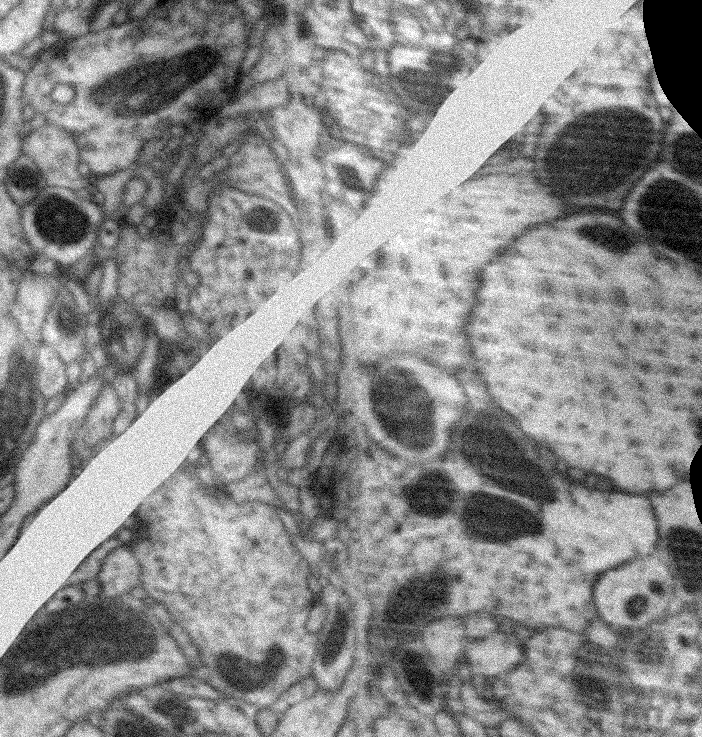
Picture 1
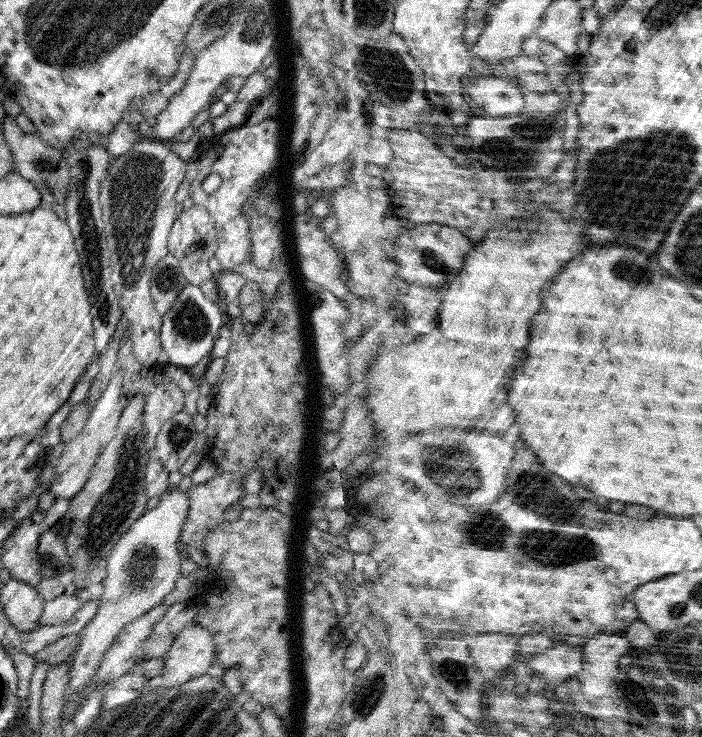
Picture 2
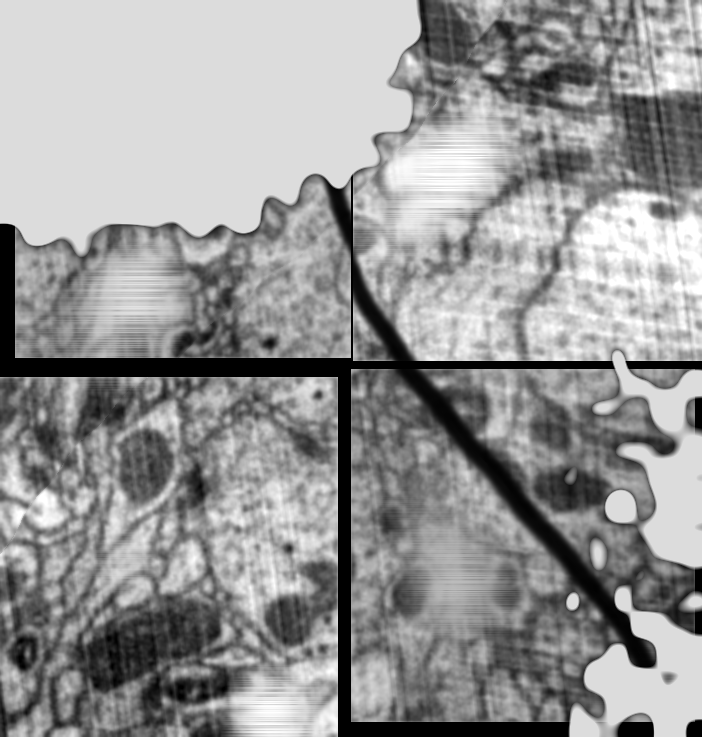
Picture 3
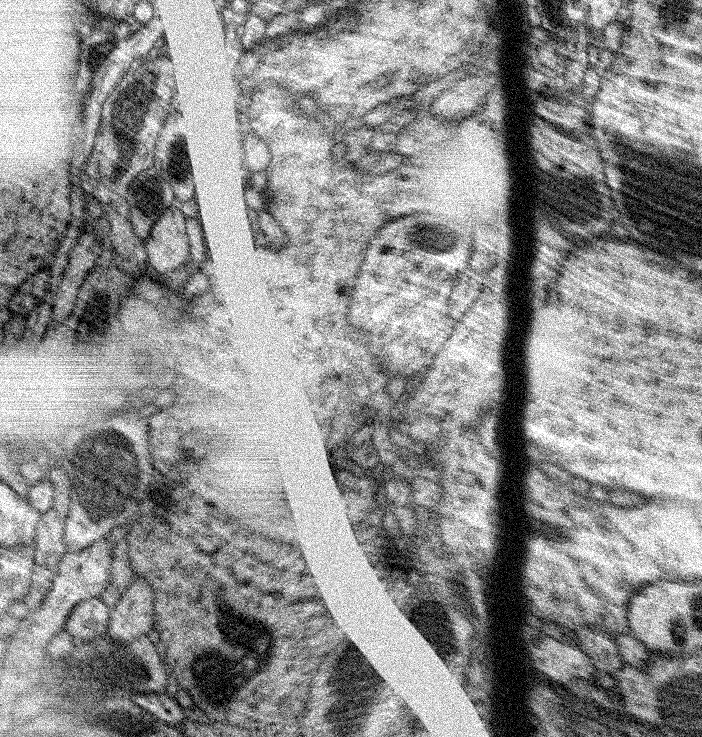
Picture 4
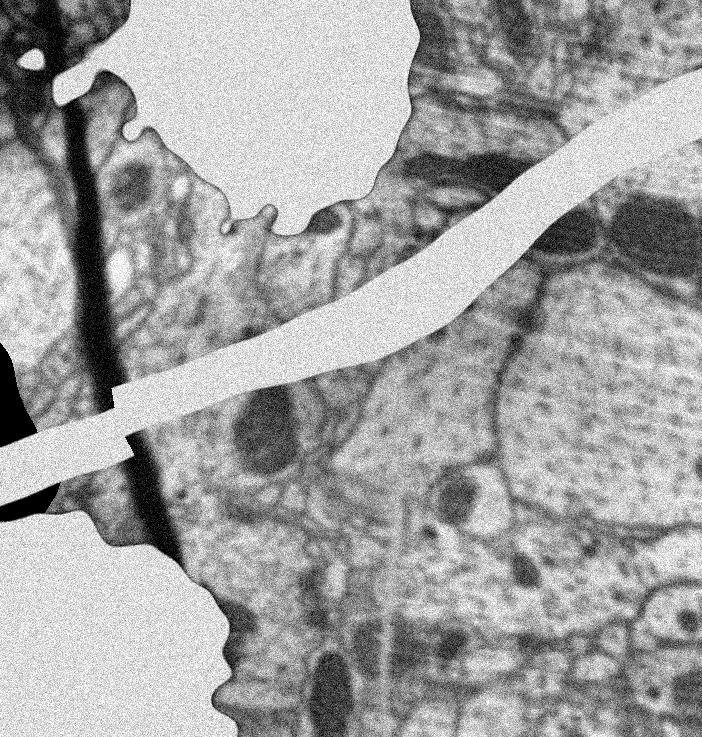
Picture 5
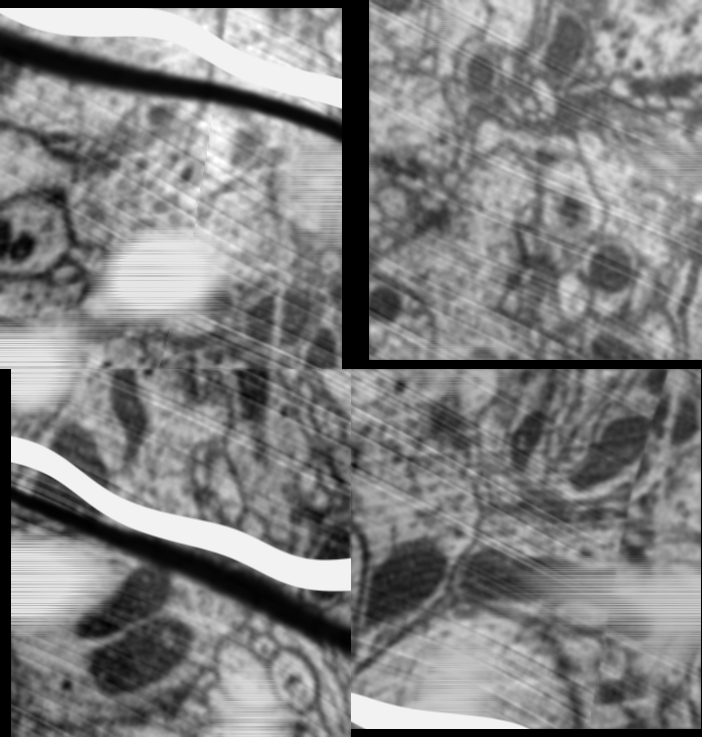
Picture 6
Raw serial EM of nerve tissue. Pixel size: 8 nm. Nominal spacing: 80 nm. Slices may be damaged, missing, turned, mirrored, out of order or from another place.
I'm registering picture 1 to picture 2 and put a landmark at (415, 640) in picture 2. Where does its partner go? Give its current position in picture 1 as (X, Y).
(372, 623)

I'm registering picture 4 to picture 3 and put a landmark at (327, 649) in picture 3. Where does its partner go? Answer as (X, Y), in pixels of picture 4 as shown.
(251, 717)

